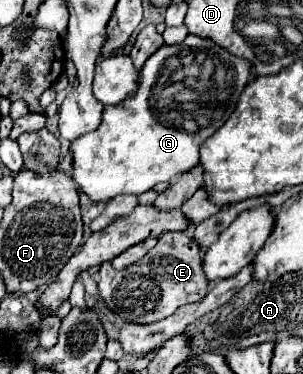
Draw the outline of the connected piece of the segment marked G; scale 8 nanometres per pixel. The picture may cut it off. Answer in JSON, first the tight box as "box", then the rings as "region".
{"box":[71,34,251,202],"region":[[[189,34],[181,44],[161,46],[149,56],[141,74],[139,88],[133,96],[127,96],[117,106],[105,106],[103,122],[97,130],[81,136],[71,144],[73,152],[73,178],[77,186],[95,202],[111,200],[119,194],[143,194],[159,182],[169,182],[175,176],[189,172],[199,164],[199,146],[211,138],[223,122],[233,114],[237,98],[241,96],[245,84],[251,78],[251,62],[247,58],[235,56],[225,48],[217,46],[209,38]]]}

